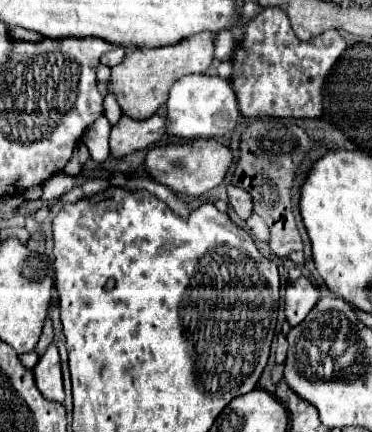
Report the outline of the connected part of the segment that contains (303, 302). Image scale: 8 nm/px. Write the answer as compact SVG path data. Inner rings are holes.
M301 276L295 282L287 284L287 296L285 296L285 314L291 326L297 326L305 320L305 316L313 310L313 306L319 300L317 286Z

